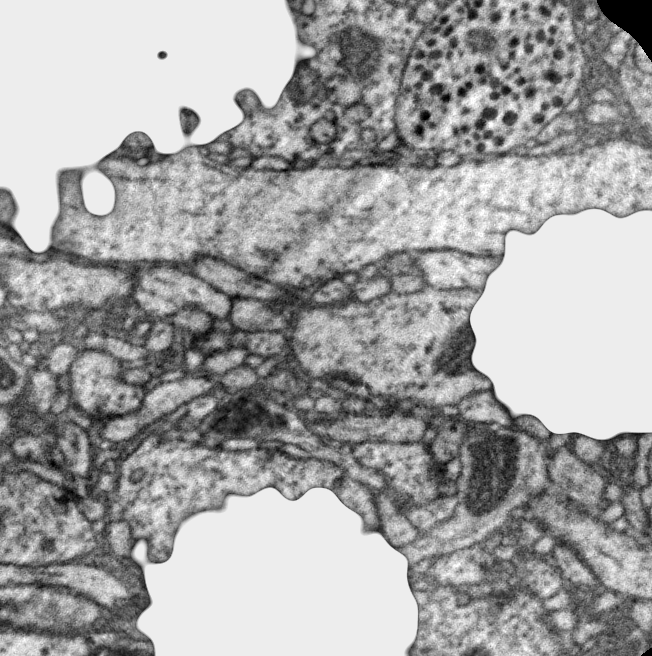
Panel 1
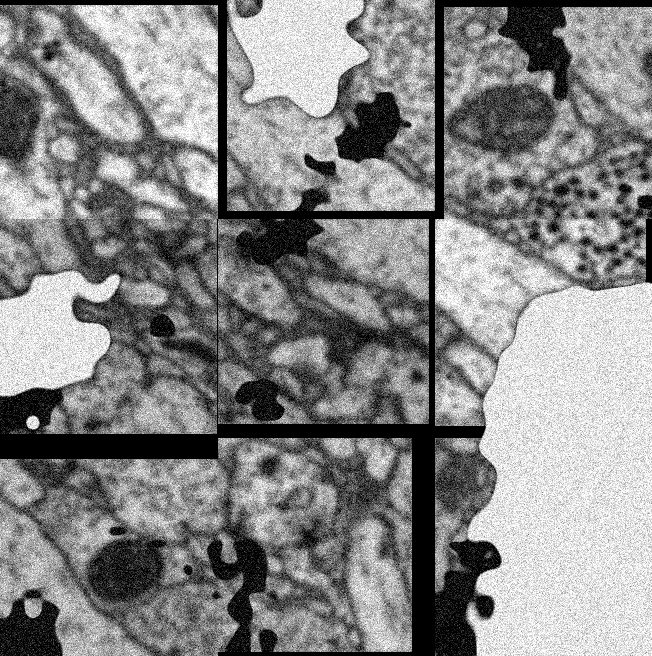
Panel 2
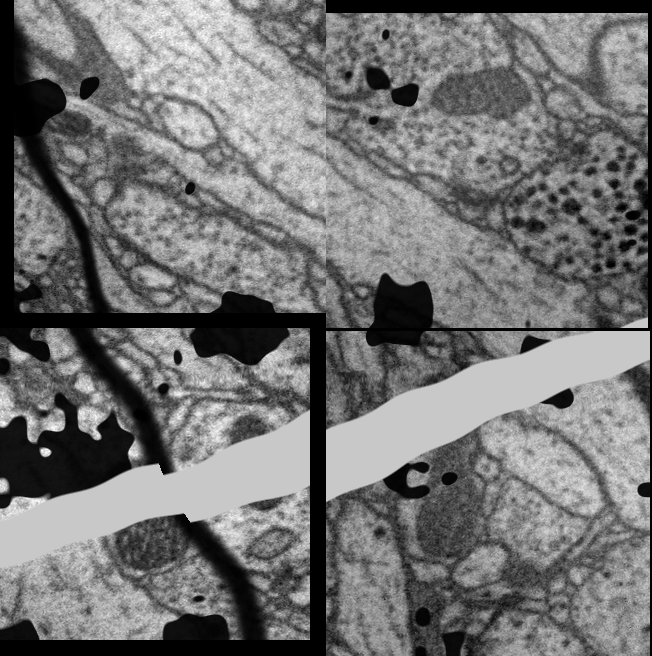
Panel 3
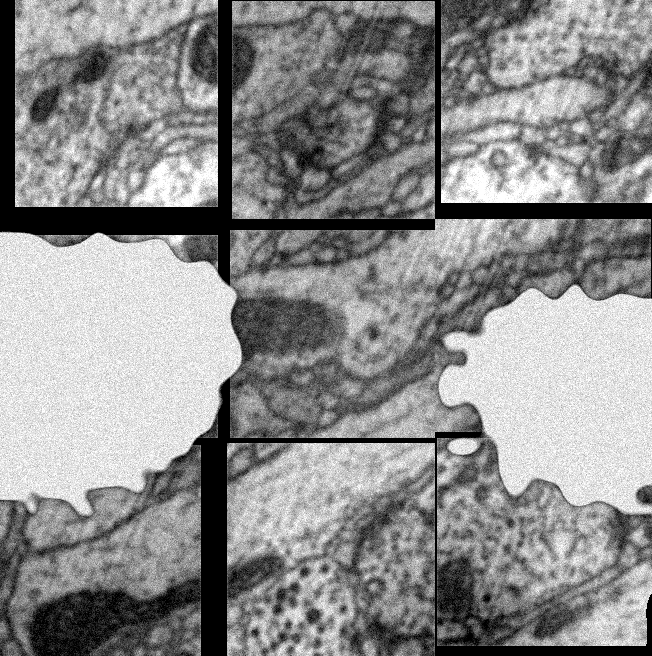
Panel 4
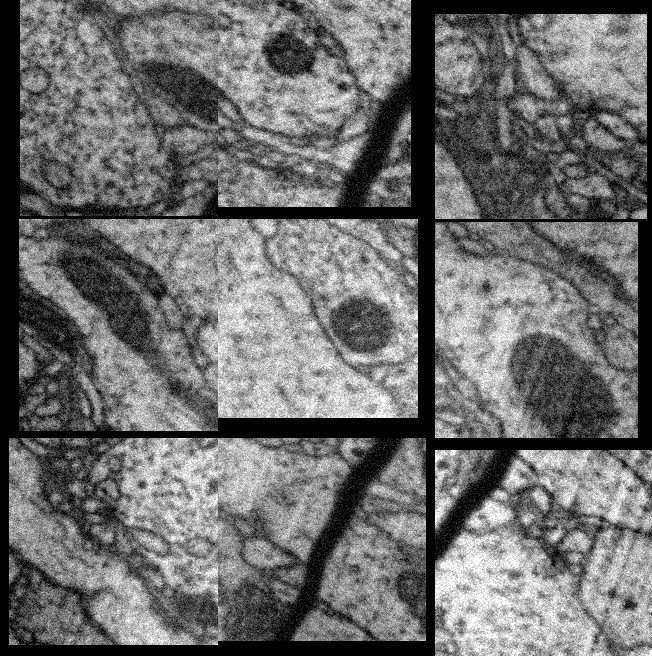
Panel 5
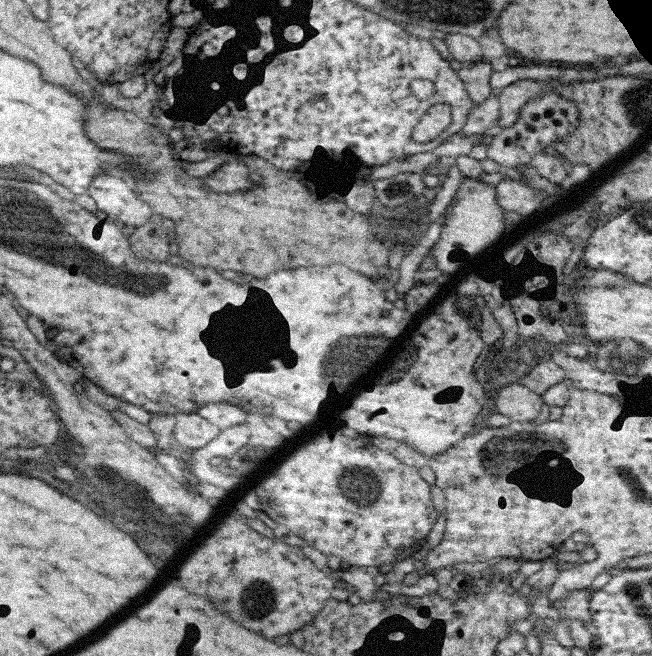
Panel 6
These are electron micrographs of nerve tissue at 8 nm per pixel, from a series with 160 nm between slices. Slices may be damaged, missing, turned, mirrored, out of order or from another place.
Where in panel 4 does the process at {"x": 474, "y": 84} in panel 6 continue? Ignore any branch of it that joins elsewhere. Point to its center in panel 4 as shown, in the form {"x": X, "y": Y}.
{"x": 408, "y": 653}

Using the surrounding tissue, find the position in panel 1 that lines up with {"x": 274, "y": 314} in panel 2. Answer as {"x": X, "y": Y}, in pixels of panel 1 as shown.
{"x": 289, "y": 355}

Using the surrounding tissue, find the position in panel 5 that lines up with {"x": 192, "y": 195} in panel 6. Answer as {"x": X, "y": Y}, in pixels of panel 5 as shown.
{"x": 64, "y": 571}

